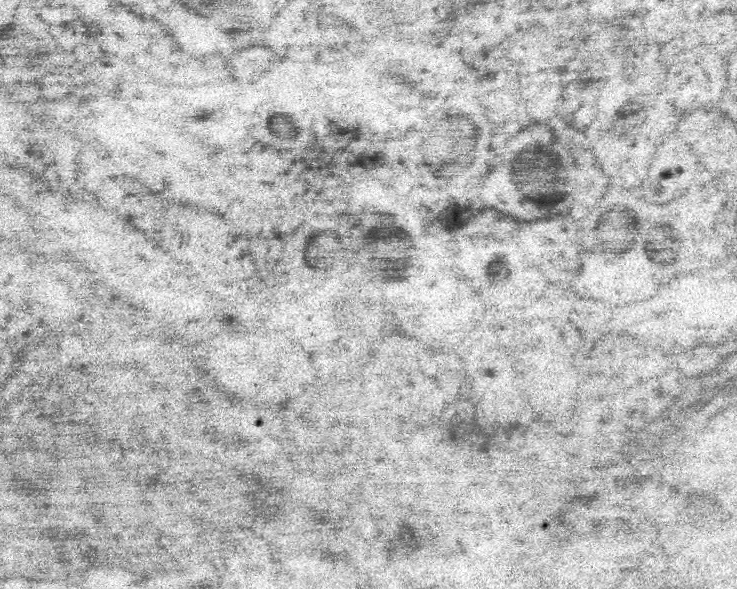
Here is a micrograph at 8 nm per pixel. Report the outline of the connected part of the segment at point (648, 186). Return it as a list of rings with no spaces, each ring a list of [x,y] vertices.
[[[674,132],[672,137],[660,146],[648,176],[644,178],[635,193],[638,194],[638,198],[652,204],[669,201],[675,196],[678,196],[683,190],[686,190],[688,183],[694,180],[700,168],[697,156],[688,147],[688,143]]]

